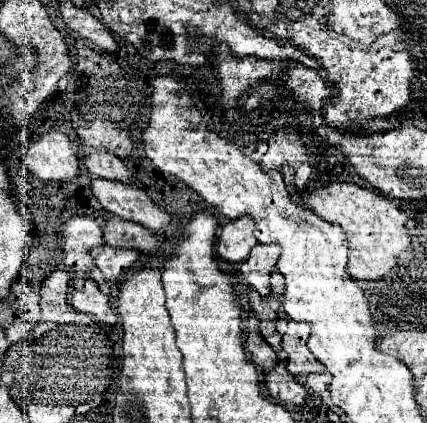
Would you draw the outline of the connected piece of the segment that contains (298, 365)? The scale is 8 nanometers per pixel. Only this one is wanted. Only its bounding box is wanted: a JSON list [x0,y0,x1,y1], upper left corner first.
[277,318,325,376]

